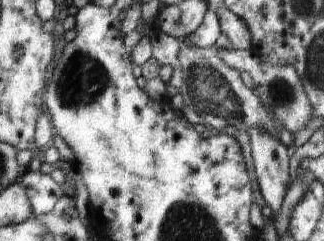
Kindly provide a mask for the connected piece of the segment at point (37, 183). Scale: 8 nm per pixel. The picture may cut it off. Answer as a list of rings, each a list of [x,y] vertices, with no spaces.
[[[27,170],[25,178],[21,178],[23,186],[28,187],[29,199],[32,202],[34,215],[45,215],[54,209],[64,192],[51,176],[41,174],[39,171]]]

